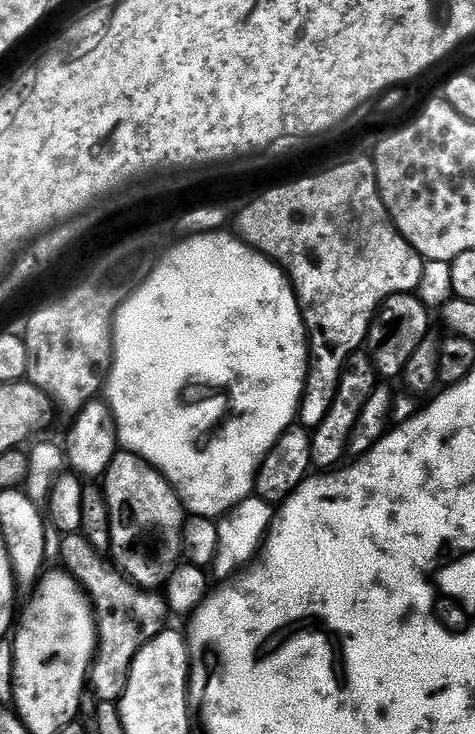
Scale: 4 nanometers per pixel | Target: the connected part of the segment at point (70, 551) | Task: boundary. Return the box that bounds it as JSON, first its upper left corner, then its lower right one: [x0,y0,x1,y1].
[60,534,170,701]

